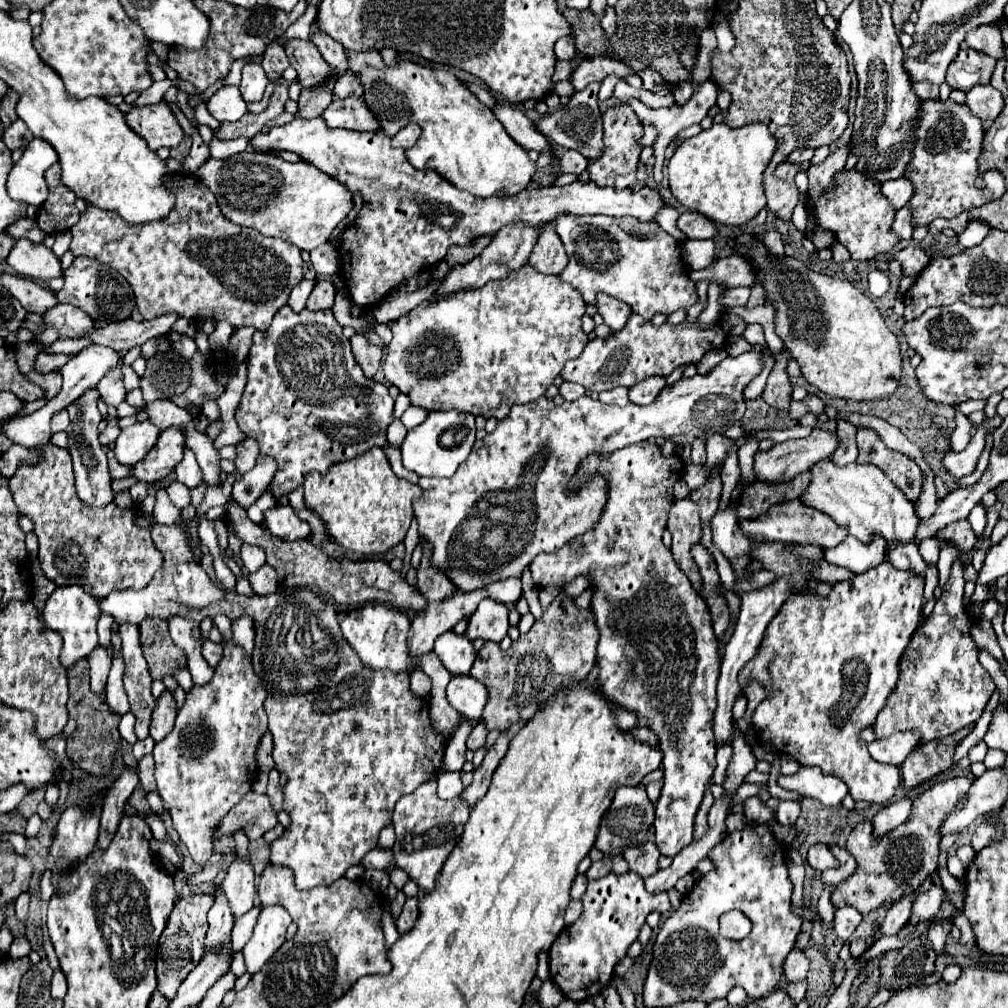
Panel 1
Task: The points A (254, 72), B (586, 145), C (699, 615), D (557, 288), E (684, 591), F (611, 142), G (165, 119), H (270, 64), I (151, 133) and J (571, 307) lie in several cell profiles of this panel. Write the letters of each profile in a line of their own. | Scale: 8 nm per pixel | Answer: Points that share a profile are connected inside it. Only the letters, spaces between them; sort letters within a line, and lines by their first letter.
A
B
C E
D J
F
G I
H

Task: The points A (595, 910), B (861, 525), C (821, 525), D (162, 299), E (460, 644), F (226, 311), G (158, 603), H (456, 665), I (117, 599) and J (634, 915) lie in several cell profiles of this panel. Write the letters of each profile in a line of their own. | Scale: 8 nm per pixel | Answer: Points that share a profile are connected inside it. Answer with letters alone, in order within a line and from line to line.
A J
B
C
D F
E H
G I

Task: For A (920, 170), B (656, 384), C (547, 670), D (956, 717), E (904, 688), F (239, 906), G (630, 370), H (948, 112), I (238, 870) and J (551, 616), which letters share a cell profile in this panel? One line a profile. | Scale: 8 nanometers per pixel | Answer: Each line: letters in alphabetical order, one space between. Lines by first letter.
A H
B
C J
D E
F I
G

